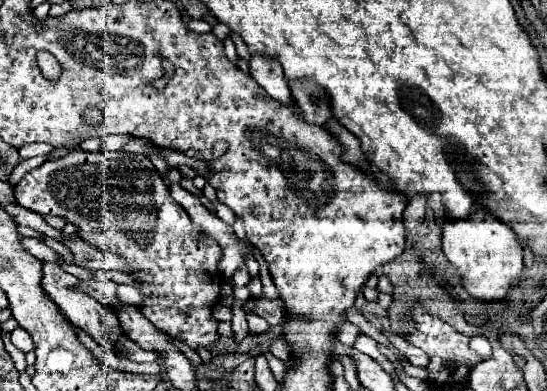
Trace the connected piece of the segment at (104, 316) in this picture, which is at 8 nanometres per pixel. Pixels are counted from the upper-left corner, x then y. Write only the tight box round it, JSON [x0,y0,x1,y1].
[40,261,122,349]

